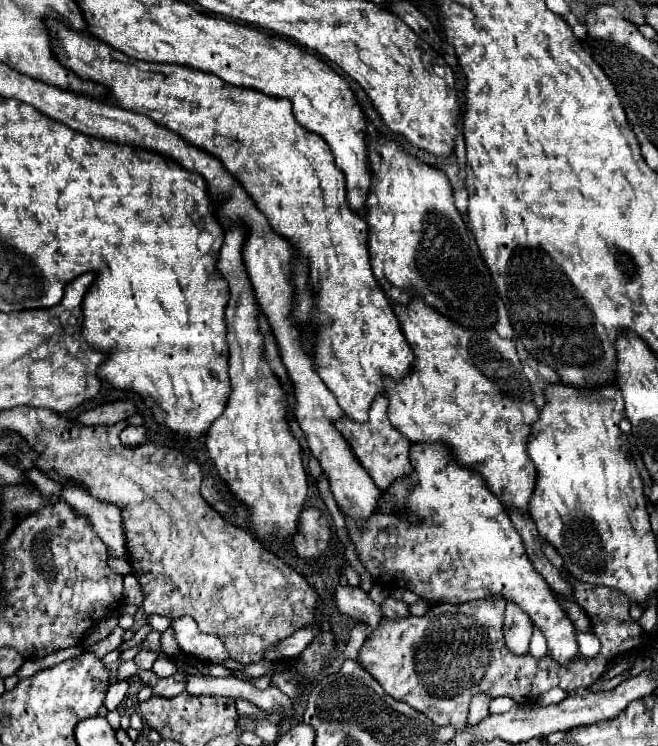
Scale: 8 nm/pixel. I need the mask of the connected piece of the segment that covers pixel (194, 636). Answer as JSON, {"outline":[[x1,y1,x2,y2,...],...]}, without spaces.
{"outline":[[175,618,171,626,183,654,193,656,195,660,201,660,205,664,223,664,225,660,229,660,229,652,223,642,215,634,203,634,195,626,195,622,191,622,191,618]]}

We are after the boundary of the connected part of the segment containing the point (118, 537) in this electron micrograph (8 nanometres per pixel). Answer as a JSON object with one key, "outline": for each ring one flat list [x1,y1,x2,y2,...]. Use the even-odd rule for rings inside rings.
{"outline":[[65,484,61,490,61,498,79,514,87,516,95,526,95,532,109,548,109,566,119,574,131,574,131,560,127,550,127,538,123,532,123,518,117,506,109,502,99,502,91,498,85,488,77,484]]}

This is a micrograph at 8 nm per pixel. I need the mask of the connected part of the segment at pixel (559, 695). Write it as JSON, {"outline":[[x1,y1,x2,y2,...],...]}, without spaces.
{"outline":[[555,688,555,690,549,690,547,694,543,694,543,696,539,698,539,704,541,704,541,706,547,706,547,704,557,704,557,702,561,702,563,698,567,698,567,692,563,692,563,690]]}

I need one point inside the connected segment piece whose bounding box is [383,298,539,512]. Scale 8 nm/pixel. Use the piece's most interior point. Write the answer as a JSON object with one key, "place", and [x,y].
{"place":[466,388]}

